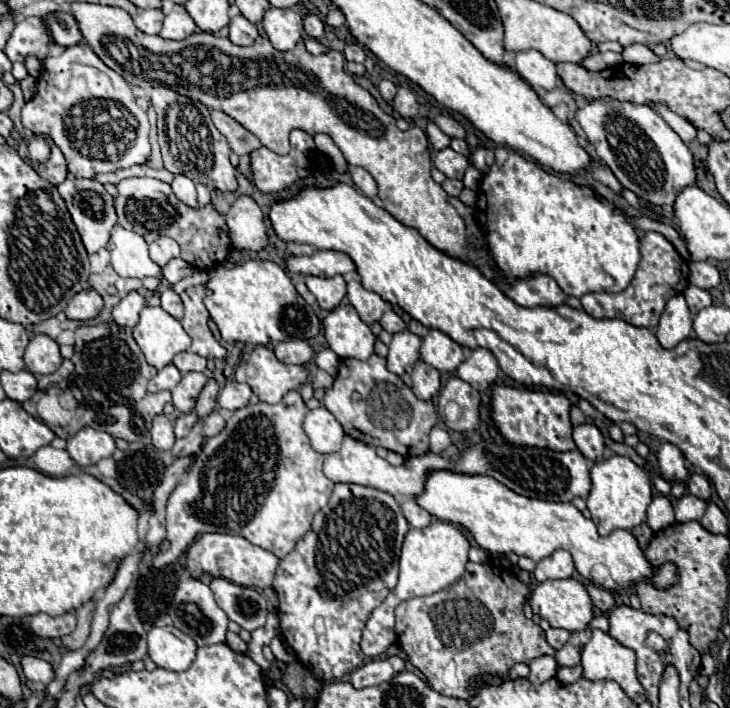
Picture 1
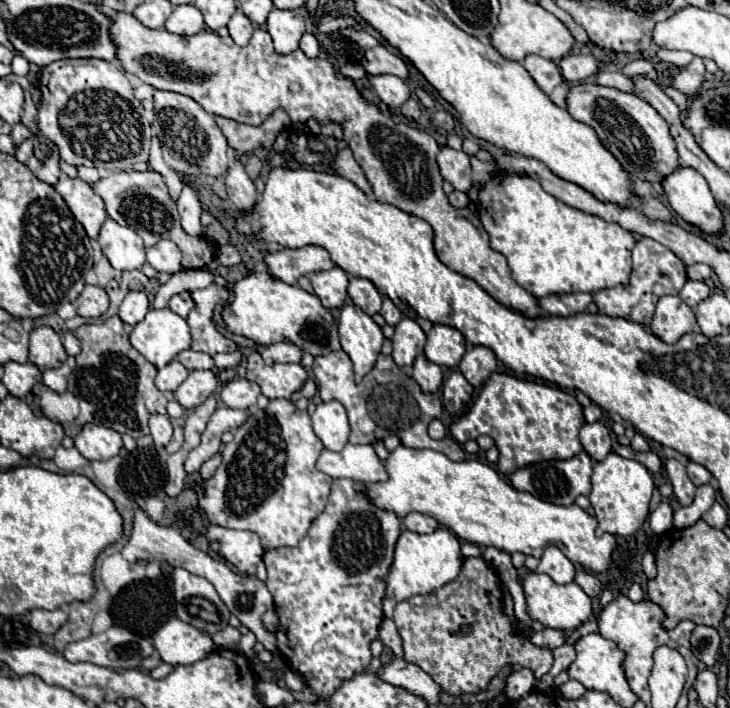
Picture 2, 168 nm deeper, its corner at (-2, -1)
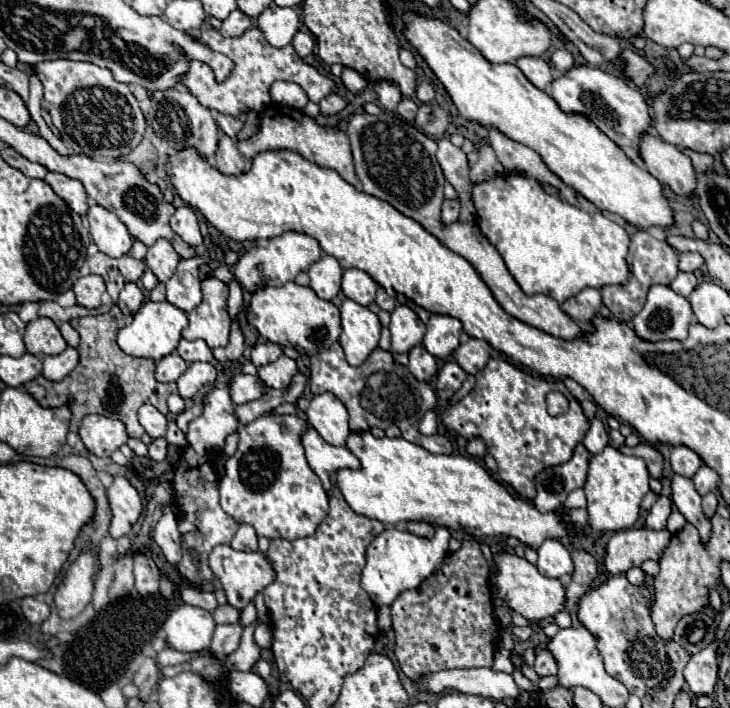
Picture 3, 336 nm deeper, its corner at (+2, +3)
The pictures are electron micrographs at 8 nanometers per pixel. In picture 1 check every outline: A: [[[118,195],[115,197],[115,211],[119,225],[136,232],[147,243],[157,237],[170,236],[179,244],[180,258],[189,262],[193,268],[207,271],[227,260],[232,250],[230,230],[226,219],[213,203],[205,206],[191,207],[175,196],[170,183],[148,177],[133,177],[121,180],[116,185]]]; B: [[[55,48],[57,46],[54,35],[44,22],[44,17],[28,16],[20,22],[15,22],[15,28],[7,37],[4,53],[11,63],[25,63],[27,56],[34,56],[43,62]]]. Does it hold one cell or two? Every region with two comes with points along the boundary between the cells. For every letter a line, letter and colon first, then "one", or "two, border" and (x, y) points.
A: one
B: one

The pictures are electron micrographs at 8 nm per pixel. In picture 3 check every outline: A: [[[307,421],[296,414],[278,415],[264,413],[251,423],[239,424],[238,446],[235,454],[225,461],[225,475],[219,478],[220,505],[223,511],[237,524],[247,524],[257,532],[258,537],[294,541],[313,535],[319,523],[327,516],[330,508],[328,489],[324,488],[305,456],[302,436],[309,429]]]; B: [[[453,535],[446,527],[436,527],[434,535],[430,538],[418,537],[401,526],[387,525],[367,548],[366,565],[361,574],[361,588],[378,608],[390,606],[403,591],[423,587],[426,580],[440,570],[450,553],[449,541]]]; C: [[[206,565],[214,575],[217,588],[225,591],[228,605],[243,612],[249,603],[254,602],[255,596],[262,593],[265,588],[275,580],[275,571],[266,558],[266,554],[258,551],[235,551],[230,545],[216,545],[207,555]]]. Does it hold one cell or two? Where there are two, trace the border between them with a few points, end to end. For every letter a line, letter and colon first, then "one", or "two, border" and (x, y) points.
A: one
B: one
C: one

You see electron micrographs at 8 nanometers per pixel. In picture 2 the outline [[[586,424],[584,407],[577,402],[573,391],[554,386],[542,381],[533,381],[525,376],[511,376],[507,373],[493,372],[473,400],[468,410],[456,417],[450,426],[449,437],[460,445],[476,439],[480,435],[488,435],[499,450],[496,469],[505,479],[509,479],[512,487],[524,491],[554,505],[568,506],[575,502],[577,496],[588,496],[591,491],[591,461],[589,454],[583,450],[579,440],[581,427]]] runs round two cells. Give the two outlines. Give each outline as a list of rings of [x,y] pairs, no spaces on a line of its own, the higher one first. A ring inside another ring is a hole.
[[[493,372],[473,400],[468,410],[456,417],[450,426],[449,437],[460,445],[476,439],[480,435],[488,435],[493,439],[499,450],[499,460],[496,469],[505,479],[515,473],[517,469],[534,465],[543,461],[572,459],[579,455],[583,447],[579,440],[581,427],[586,424],[584,407],[577,402],[573,391],[554,386],[542,381],[533,381],[525,376],[511,376],[507,373]]]
[[[583,450],[579,455],[574,455],[572,459],[543,461],[517,469],[510,475],[509,482],[518,491],[530,493],[541,501],[568,506],[575,502],[577,496],[589,495],[592,488],[591,465],[594,465],[594,460],[591,461],[590,455]]]

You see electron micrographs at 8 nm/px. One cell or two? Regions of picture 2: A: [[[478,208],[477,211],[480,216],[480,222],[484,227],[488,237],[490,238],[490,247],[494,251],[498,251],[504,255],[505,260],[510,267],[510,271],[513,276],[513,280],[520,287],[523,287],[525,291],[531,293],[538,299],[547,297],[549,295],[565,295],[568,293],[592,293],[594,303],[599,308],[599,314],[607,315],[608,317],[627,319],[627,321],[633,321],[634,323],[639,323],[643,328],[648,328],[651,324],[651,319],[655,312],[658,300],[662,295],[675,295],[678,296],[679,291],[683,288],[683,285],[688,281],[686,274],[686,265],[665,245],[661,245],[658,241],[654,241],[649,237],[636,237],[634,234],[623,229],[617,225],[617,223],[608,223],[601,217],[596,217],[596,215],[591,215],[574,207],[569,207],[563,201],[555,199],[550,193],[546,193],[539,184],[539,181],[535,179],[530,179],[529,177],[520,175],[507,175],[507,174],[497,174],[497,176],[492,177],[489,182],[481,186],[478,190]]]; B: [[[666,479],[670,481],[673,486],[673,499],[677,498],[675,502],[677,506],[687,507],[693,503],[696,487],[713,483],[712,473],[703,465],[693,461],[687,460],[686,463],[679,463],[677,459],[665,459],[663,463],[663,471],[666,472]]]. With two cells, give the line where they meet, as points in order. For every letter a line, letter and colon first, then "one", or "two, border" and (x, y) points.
A: two, border (637, 237), (631, 251), (630, 281), (624, 285), (601, 288), (593, 294)
B: two, border (685, 463), (686, 475), (696, 486)

